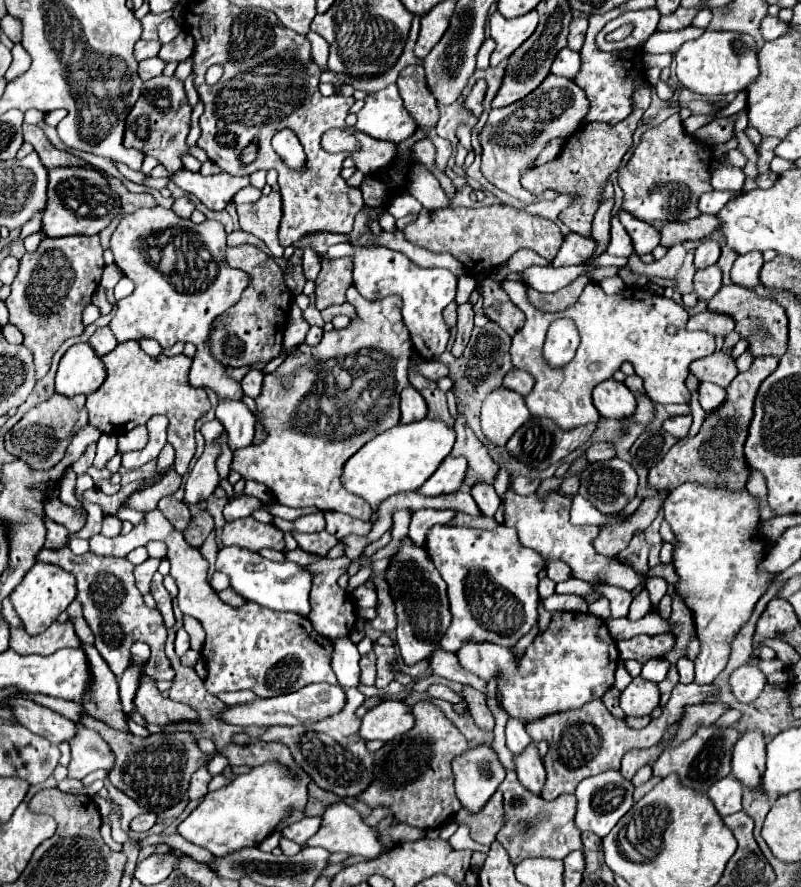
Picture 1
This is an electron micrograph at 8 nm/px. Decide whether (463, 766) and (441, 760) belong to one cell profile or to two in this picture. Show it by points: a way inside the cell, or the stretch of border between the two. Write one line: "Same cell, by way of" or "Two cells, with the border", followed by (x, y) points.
Two cells, with the border (462, 809), (456, 795), (452, 763), (455, 761), (455, 758), (464, 754), (464, 751), (470, 750), (470, 748)

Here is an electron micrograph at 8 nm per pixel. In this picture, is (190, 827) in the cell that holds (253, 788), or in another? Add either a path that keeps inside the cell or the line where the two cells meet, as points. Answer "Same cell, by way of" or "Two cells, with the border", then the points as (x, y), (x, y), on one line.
Same cell, by way of (226, 811)

